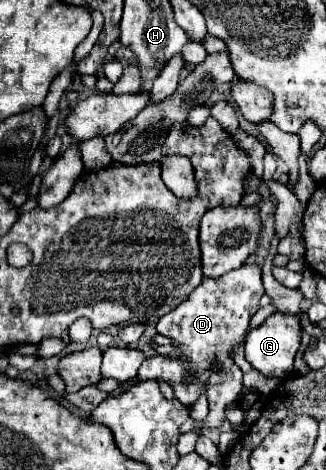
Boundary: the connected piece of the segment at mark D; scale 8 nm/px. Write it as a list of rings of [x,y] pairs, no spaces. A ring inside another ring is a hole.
[[[240,266],[230,270],[218,278],[204,278],[202,284],[184,300],[180,302],[170,314],[158,320],[158,334],[166,334],[176,340],[178,348],[184,356],[190,358],[190,370],[184,370],[178,360],[166,362],[148,358],[138,372],[138,382],[144,380],[166,380],[172,388],[176,398],[190,406],[200,394],[206,394],[210,402],[210,412],[206,418],[205,426],[216,428],[224,420],[224,406],[238,400],[242,390],[242,372],[232,362],[230,352],[234,344],[242,340],[248,330],[250,318],[260,308],[260,298],[264,296],[262,276],[258,266]],[[188,380],[190,384],[184,386],[182,382]]]

